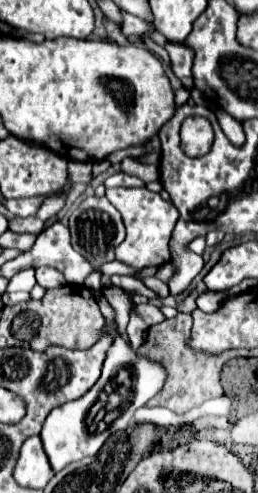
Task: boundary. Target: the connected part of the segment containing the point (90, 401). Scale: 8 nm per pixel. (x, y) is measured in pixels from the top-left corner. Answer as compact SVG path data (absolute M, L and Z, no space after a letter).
M117 338L107 350L103 372L95 386L77 400L65 402L51 410L45 426L41 430L41 440L45 454L53 472L63 470L67 464L83 460L85 456L95 456L103 446L105 438L117 430L125 430L131 424L137 408L145 406L165 384L167 372L161 362L153 362L145 356L137 356L131 344L123 338Z

